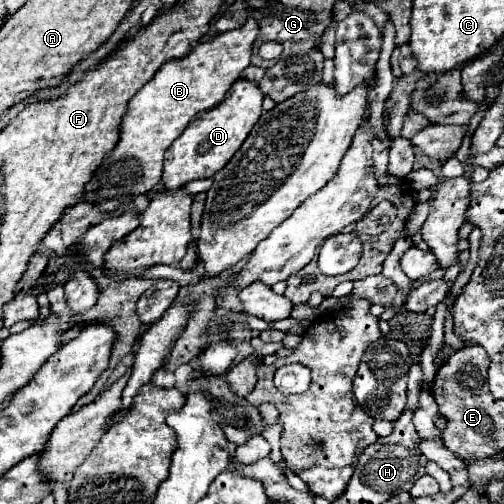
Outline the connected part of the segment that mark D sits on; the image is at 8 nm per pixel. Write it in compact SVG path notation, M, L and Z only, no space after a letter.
M242 78L232 84L232 88L226 94L226 100L222 100L222 104L198 114L196 120L190 122L190 128L186 128L182 132L182 136L166 152L164 174L162 174L164 188L174 192L192 180L210 178L218 170L222 170L230 162L230 158L238 152L238 148L242 146L246 136L258 122L258 118L262 114L262 100L264 100L264 96L262 96L260 88L254 82L248 82Z

